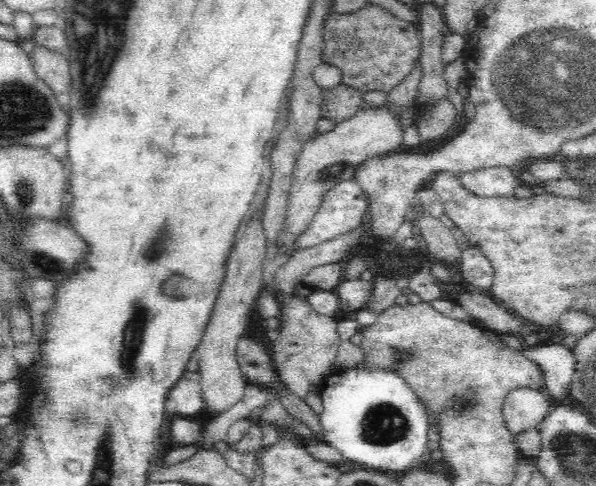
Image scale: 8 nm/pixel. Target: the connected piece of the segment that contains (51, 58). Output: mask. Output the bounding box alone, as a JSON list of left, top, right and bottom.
[31,47,71,95]

